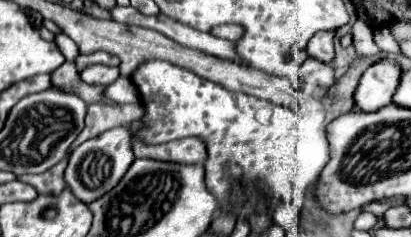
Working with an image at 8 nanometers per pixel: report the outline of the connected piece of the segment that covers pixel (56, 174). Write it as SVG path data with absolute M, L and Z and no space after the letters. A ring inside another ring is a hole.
M68 159L60 161L58 165L54 165L52 169L48 169L46 173L42 175L32 175L32 177L18 177L18 181L24 181L24 183L32 183L38 193L60 193L66 185L64 185L64 169L66 169L66 163Z

